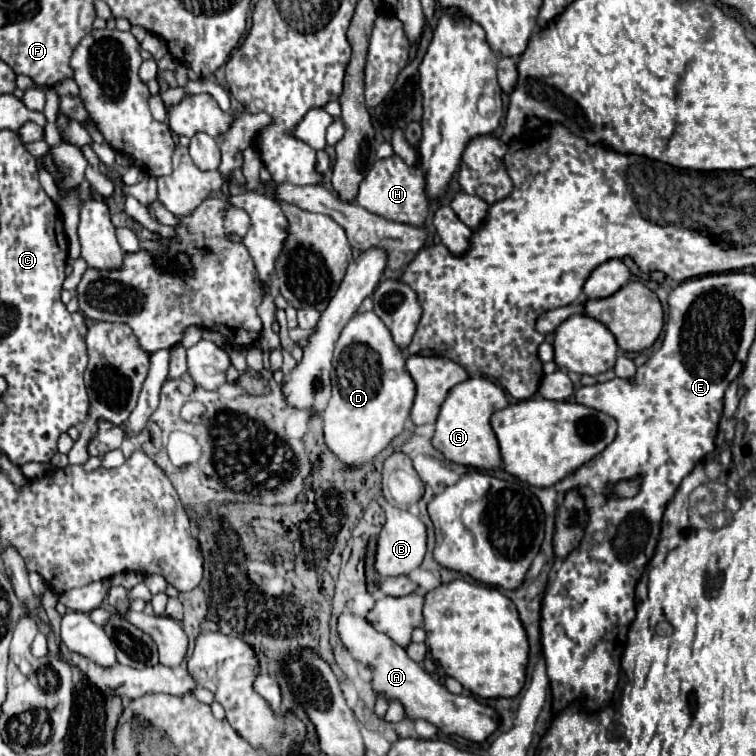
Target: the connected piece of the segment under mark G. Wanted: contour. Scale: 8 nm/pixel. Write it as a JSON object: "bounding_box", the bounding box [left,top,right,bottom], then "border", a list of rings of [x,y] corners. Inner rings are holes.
{"bounding_box":[432,378,508,470],"border":[[[468,378],[466,382],[454,386],[448,398],[444,400],[436,420],[436,432],[432,438],[434,448],[440,450],[446,460],[452,460],[462,466],[480,468],[480,470],[500,468],[502,456],[500,456],[496,434],[490,426],[490,416],[506,406],[508,406],[508,398],[504,390],[494,382],[490,382],[488,378]]]}

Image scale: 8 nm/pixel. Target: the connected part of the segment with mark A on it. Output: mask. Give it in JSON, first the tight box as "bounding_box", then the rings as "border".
{"bounding_box":[338,614,500,742],"border":[[[342,614],[338,618],[338,634],[344,646],[350,650],[350,654],[358,662],[368,664],[374,670],[372,686],[376,694],[384,700],[392,700],[392,698],[400,700],[412,720],[424,718],[434,726],[438,726],[444,734],[458,734],[472,742],[484,742],[490,734],[496,732],[500,720],[494,708],[476,702],[474,696],[462,696],[462,694],[456,696],[448,692],[448,688],[436,682],[420,664],[410,660],[404,648],[394,644],[394,640],[390,640],[386,634],[374,630],[374,626],[368,620]]]}

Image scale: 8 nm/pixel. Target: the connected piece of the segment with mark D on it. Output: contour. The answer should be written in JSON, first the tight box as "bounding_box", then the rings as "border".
{"bounding_box":[322,314,416,464],"border":[[[356,314],[334,348],[336,390],[322,416],[328,448],[344,464],[364,464],[378,456],[404,430],[416,396],[414,380],[404,370],[404,352],[394,344],[386,324],[374,314]]]}

